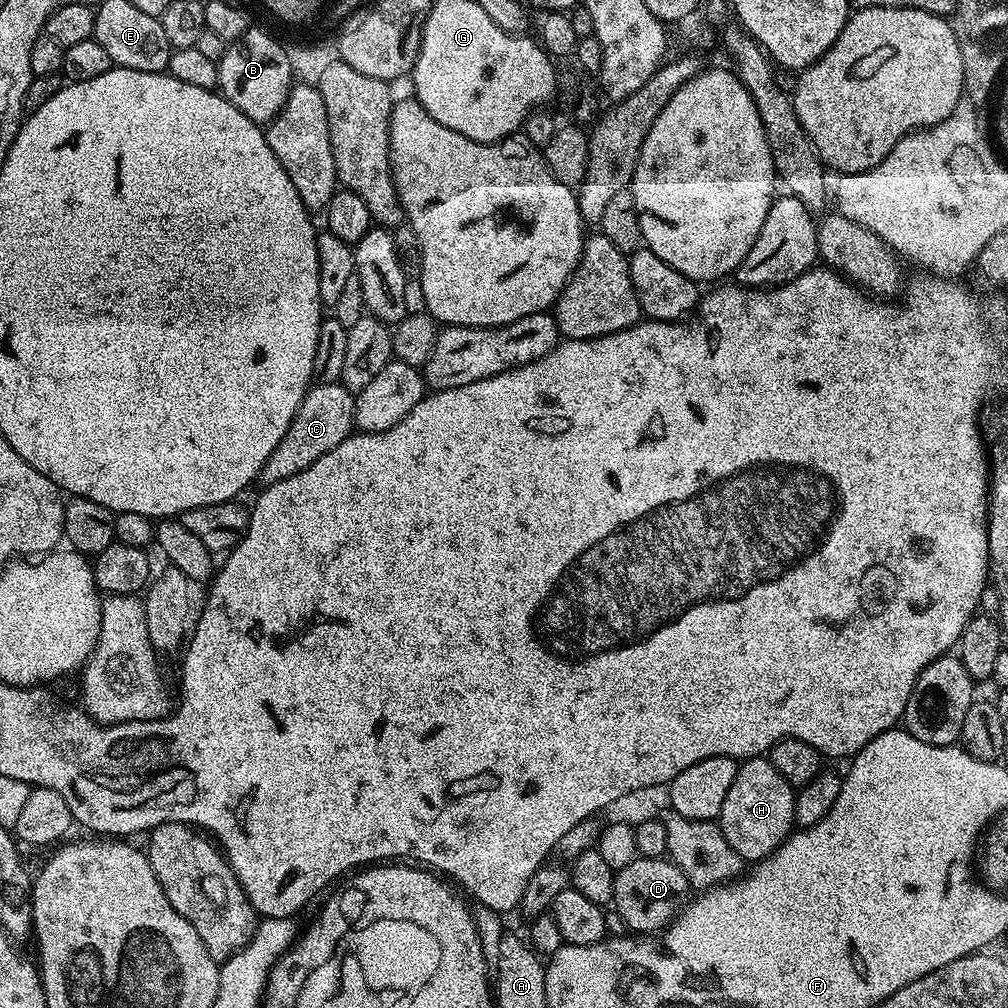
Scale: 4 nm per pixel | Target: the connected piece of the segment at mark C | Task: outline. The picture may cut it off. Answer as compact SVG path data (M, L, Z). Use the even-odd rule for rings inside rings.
M339 382L335 384L313 383L308 393L302 398L298 406L298 414L294 422L290 422L290 430L278 442L278 450L266 458L266 466L262 466L258 480L261 485L267 486L274 482L282 482L282 478L290 478L290 474L298 474L298 470L306 470L322 454L330 454L338 442L353 435L356 428L356 396L346 386Z

